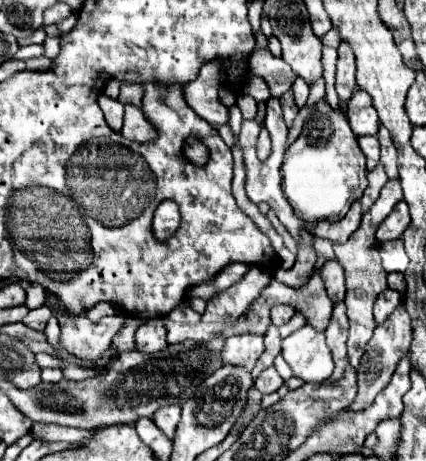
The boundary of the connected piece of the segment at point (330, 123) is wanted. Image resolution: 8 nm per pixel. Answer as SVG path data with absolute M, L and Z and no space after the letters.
M320 100L310 118L306 120L302 134L288 146L282 172L282 190L296 216L302 220L338 220L350 204L358 200L368 186L366 182L366 158L358 148L356 136L348 126L342 110L332 110L326 100Z

